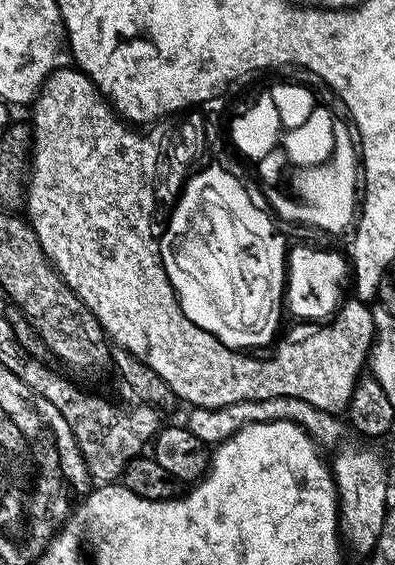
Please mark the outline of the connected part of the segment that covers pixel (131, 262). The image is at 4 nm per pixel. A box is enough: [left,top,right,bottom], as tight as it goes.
[25,66,375,414]

